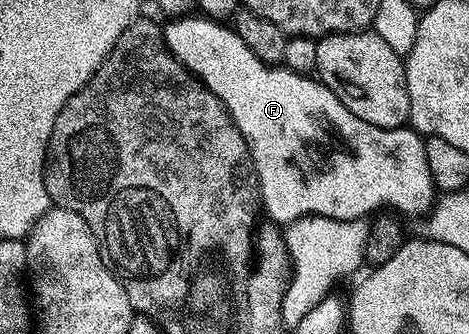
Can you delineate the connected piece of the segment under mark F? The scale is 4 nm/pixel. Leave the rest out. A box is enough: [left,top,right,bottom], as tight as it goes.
[163,16,433,224]

